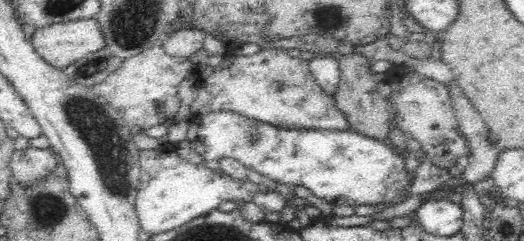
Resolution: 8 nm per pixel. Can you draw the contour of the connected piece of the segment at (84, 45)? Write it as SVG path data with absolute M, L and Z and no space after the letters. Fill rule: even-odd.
M95 17L46 25L30 36L36 52L46 63L63 69L90 53L106 48Z

